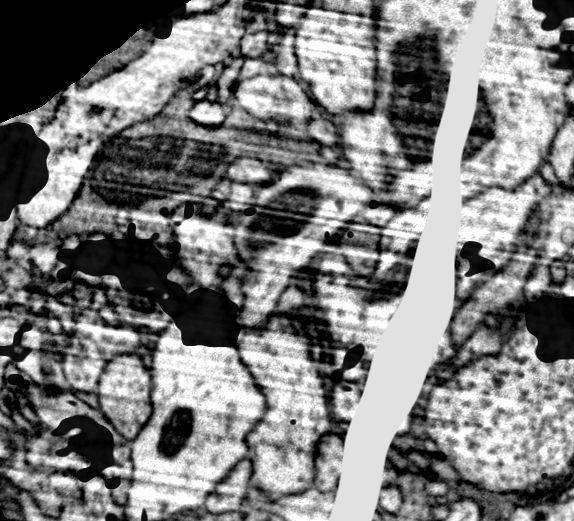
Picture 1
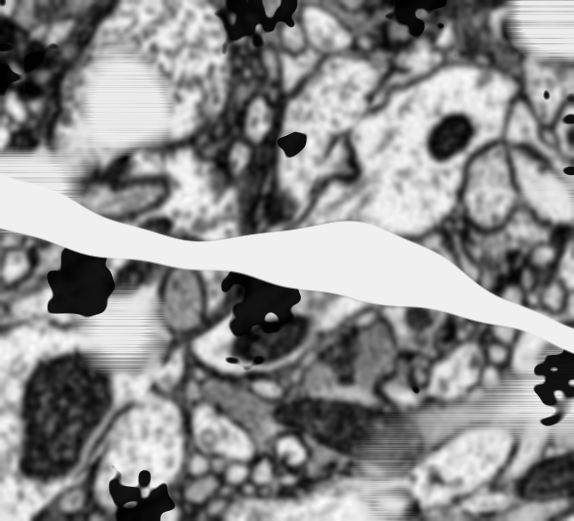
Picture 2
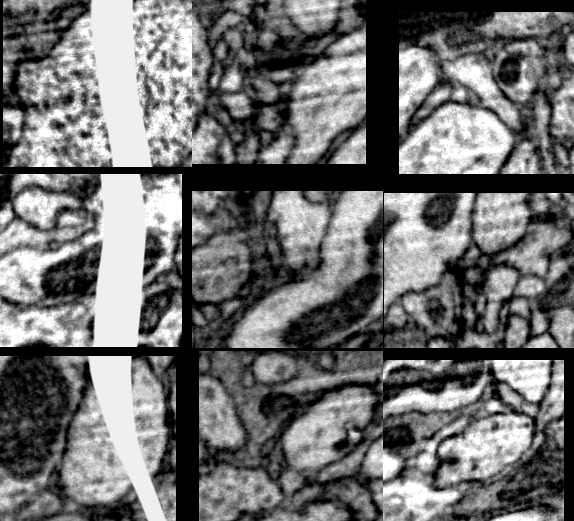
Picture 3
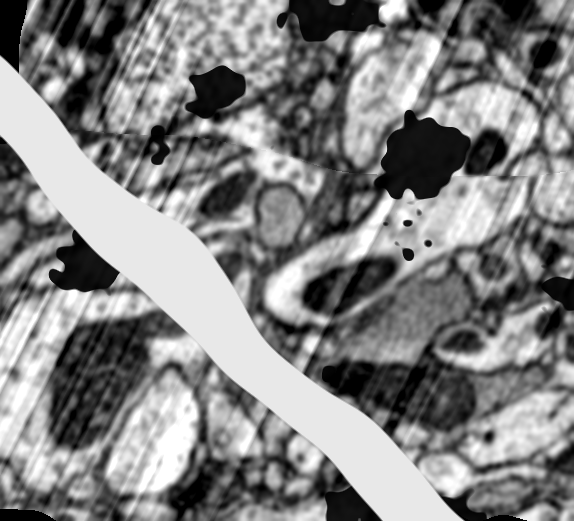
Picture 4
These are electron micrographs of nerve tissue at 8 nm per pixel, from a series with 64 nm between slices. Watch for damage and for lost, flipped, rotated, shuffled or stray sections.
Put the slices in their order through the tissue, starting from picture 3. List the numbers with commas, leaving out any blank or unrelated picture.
3, 4, 2, 1

